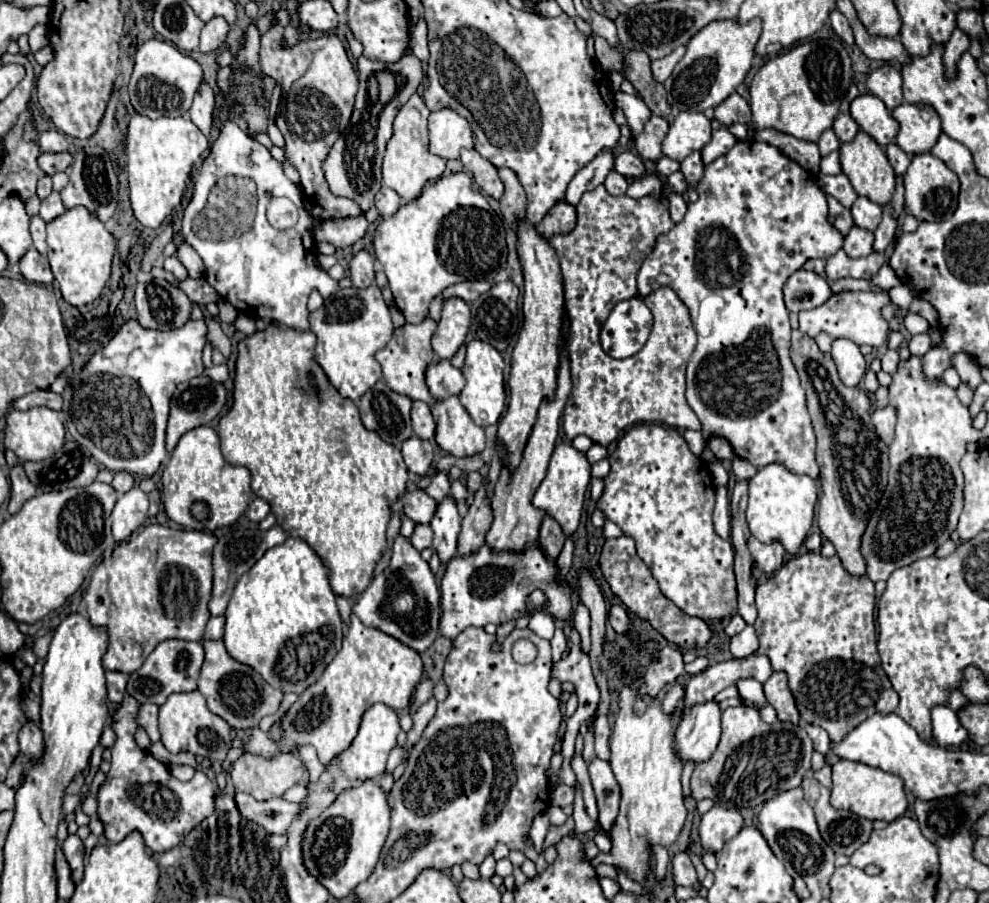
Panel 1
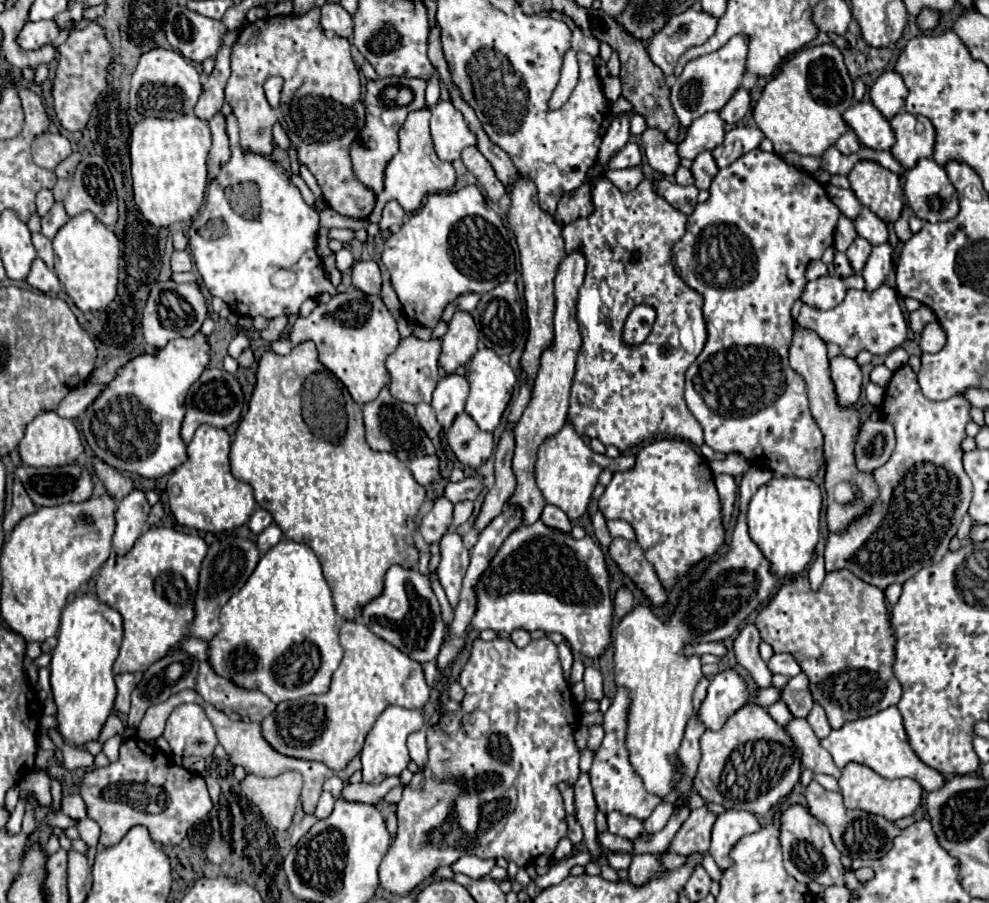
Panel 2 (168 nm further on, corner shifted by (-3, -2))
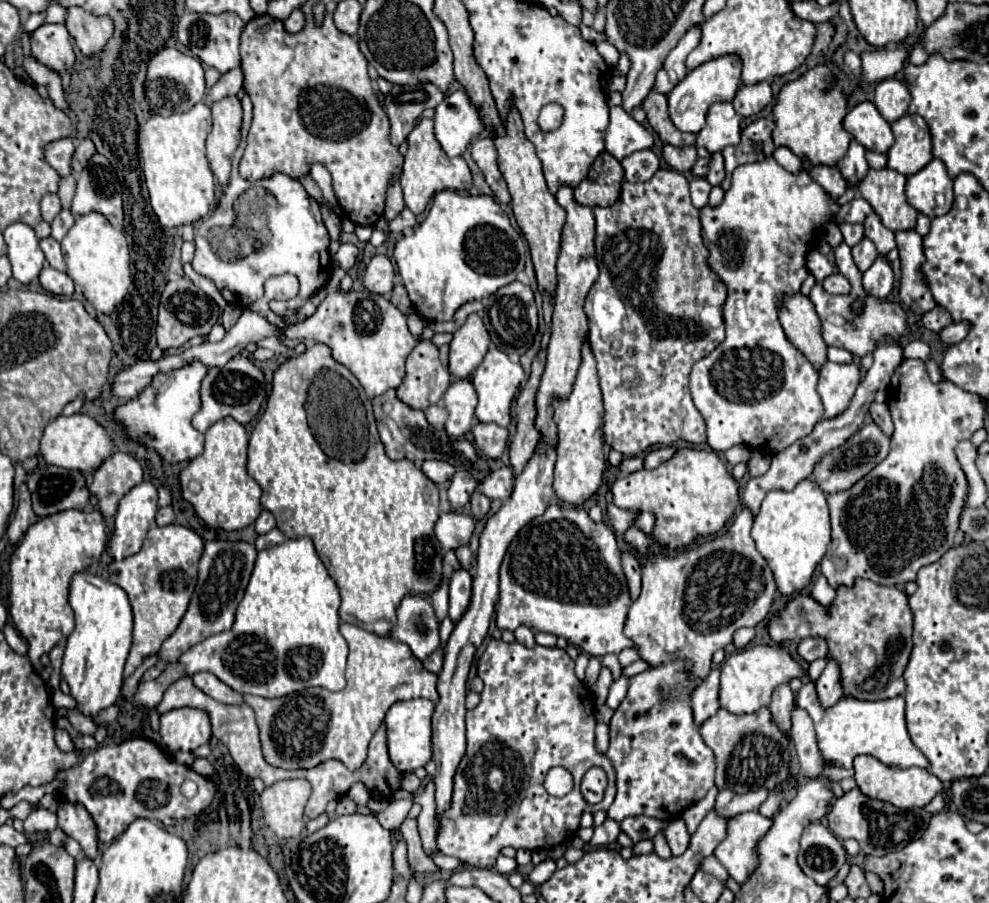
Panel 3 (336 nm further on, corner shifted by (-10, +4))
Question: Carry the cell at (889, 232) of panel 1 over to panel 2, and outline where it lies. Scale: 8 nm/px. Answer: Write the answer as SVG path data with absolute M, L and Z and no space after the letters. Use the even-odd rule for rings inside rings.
M890 241L872 247L866 267L862 269L862 277L866 281L866 291L874 291L876 287L880 287L886 281L886 275L892 269L892 251L894 249L892 249Z

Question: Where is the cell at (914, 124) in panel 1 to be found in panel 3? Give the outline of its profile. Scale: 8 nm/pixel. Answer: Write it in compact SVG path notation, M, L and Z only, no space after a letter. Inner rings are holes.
M905 115L891 123L895 143L887 151L887 167L905 177L921 171L931 159L931 135L923 117Z

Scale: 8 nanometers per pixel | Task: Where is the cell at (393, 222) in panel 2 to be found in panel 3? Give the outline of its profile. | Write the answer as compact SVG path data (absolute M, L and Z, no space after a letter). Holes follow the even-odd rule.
M403 209L401 215L397 215L393 221L389 221L389 231L391 233L403 233L407 229L413 229L417 225L415 215L409 209Z

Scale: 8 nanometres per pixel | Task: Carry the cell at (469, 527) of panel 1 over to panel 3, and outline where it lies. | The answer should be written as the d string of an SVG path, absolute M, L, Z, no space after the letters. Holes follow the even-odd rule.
M547 351L537 353L533 367L531 367L529 381L517 397L517 407L515 407L517 409L517 431L515 431L515 437L513 437L511 447L509 447L511 467L513 467L515 475L519 475L523 471L523 467L531 459L531 455L533 455L539 439L541 439L541 433L535 427L535 415L537 415L535 395L539 389L539 379L541 379L543 369L545 369L545 353Z

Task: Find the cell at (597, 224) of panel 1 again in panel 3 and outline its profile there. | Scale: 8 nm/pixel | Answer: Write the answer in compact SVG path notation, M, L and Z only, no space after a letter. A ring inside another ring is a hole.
M659 169L645 183L623 181L621 199L611 207L595 207L593 211L597 219L595 247L599 279L587 295L585 313L589 319L587 337L597 361L597 375L603 391L605 443L625 457L635 457L649 447L673 445L677 441L701 447L707 441L705 421L693 405L689 373L699 359L725 341L723 301L727 299L727 287L707 265L707 247L703 243L699 211L689 197L689 183L683 173ZM623 365L633 365L637 369L641 381L637 387L621 381Z

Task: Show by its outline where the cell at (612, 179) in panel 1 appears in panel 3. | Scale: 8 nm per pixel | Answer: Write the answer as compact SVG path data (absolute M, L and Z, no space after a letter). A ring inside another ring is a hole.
M651 149L635 151L621 161L627 181L649 181L659 169L659 159Z

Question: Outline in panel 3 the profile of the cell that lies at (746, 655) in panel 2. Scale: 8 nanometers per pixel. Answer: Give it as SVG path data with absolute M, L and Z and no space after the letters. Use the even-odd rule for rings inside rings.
M779 685L773 693L769 711L771 711L771 717L773 717L775 725L779 725L779 731L785 737L789 737L789 731L791 731L791 709L793 707L795 707L793 691L787 685Z

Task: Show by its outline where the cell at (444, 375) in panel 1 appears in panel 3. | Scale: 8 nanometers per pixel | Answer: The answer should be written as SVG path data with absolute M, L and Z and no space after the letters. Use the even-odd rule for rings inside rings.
M455 379L443 397L443 405L449 413L449 417L445 421L445 429L447 429L449 437L467 435L471 431L473 413L475 413L475 405L477 405L477 393L475 393L471 381Z

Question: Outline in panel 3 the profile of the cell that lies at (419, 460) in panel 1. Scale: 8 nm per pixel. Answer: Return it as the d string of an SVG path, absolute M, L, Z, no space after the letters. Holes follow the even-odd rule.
M425 461L423 463L423 473L433 481L433 483L447 483L453 473L455 473L455 467L445 463L445 461Z

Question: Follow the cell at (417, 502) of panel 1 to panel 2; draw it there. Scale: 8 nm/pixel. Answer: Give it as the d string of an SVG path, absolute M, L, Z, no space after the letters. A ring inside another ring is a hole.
M444 497L434 501L434 507L422 517L420 533L426 543L436 543L450 529L452 523L452 503Z

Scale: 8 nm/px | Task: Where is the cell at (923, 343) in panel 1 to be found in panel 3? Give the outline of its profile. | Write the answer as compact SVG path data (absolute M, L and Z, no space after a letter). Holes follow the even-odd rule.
M959 321L959 323L947 325L939 335L947 345L955 345L955 343L959 343L959 341L963 341L967 337L969 329L971 329L971 325L967 325L967 321Z

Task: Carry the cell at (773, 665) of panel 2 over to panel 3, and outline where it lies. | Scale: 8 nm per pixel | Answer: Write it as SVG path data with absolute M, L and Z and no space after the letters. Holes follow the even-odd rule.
M807 637L807 639L801 639L797 651L803 661L811 663L819 657L827 657L827 641L823 637Z

